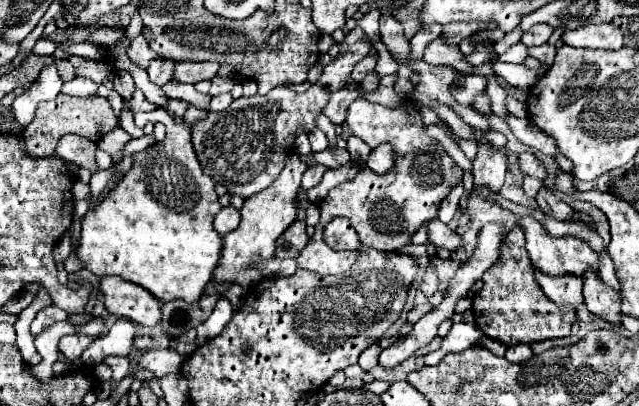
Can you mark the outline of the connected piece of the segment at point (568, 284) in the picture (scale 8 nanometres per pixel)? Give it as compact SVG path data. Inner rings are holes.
M537 271L537 281L543 289L543 293L557 305L569 307L575 313L585 305L583 303L583 279L573 277L573 275L563 275L563 277L549 277L541 275Z

